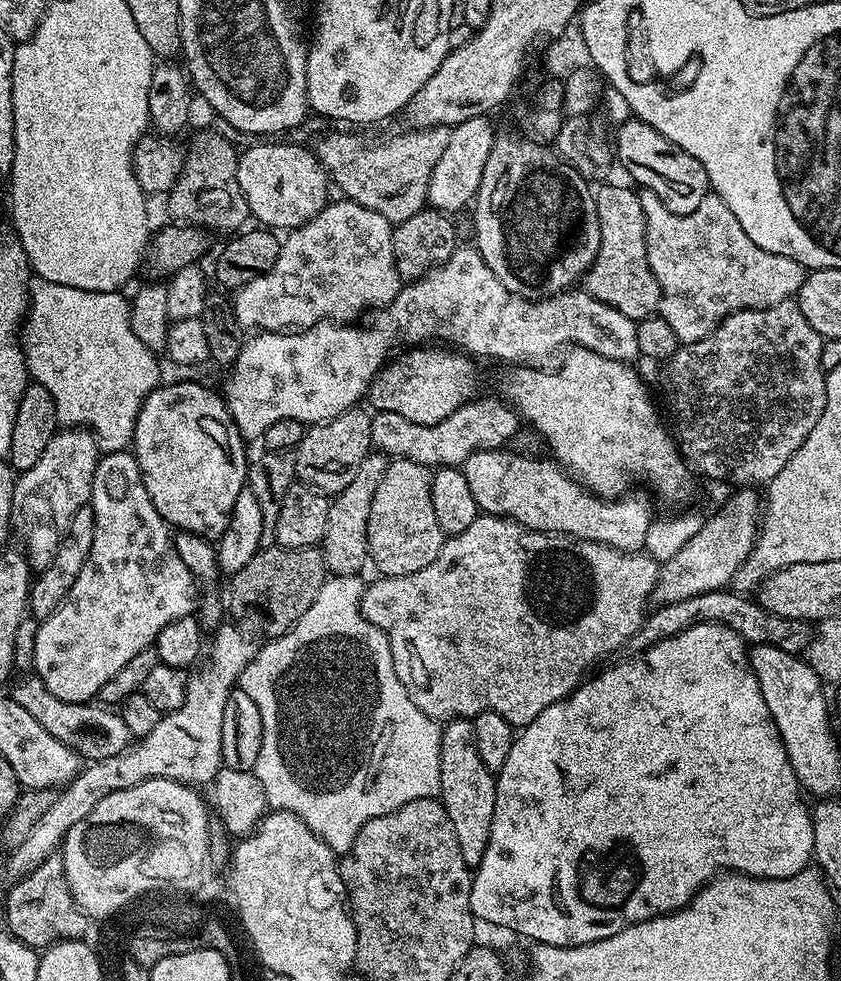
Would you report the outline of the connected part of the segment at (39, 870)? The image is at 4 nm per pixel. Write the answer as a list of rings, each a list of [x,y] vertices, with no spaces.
[[[63,855],[47,856],[33,872],[15,881],[4,904],[4,916],[8,919],[7,931],[14,938],[26,942],[26,946],[43,950],[59,940],[79,940],[85,934],[90,918],[76,904],[74,894],[66,882]]]

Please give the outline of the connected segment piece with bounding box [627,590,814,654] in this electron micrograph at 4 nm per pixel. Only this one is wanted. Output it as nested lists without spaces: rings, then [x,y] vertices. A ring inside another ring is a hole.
[[[721,590],[698,594],[694,598],[682,598],[682,602],[670,602],[659,605],[644,617],[644,624],[628,639],[627,647],[633,653],[644,652],[650,646],[662,642],[666,638],[674,638],[695,624],[721,624],[734,630],[744,639],[745,645],[769,644],[778,646],[787,652],[803,653],[814,635],[814,628],[807,620],[782,618],[770,610],[766,610],[755,599],[747,600],[733,590]]]

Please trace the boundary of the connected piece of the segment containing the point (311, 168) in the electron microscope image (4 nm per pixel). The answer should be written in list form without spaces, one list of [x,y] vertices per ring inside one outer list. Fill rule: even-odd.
[[[256,143],[260,144],[250,145],[238,156],[238,186],[242,186],[242,194],[248,203],[251,219],[269,230],[291,230],[310,222],[310,218],[314,218],[330,203],[330,177],[321,166],[315,151],[311,147],[303,148],[300,144]]]

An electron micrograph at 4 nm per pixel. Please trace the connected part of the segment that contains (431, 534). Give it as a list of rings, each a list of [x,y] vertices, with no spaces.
[[[393,459],[386,474],[382,474],[382,482],[374,490],[374,502],[370,502],[368,519],[368,554],[380,576],[414,574],[438,558],[446,537],[434,514],[431,485],[429,468],[410,460]]]

